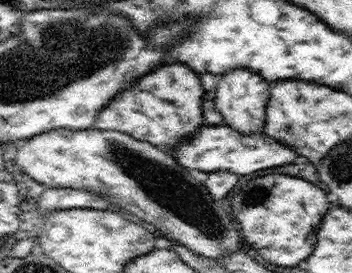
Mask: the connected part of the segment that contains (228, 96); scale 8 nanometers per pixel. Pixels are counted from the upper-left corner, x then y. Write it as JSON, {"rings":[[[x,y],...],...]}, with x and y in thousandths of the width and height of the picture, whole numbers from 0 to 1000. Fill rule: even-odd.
{"rings":[[[670,249],[636,278],[622,278],[625,308],[611,333],[611,392],[631,410],[642,454],[653,454],[665,476],[702,495],[722,476],[744,476],[744,447],[756,432],[750,396],[767,359],[767,308],[750,300],[750,286],[727,264],[710,264],[710,249]]]}

